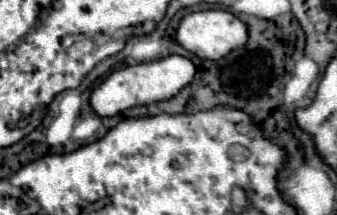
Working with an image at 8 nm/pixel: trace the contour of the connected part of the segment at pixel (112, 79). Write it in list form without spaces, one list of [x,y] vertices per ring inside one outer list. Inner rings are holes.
[[[169,55],[159,61],[149,61],[149,63],[141,63],[135,67],[127,67],[127,69],[111,73],[93,91],[91,107],[101,117],[113,117],[131,107],[169,101],[171,97],[175,97],[183,87],[187,87],[193,81],[193,75],[195,75],[195,65],[187,57],[181,57],[181,55]]]

